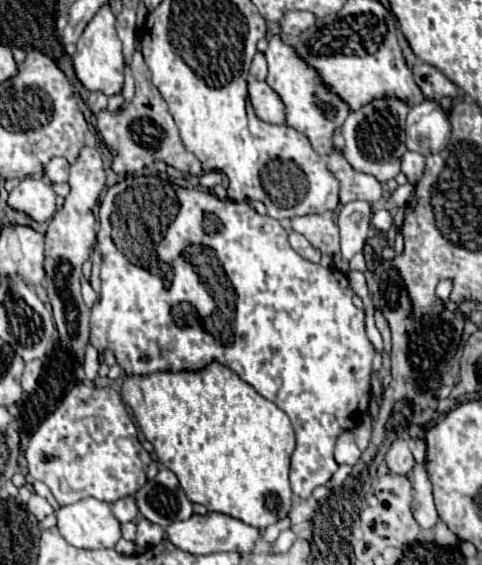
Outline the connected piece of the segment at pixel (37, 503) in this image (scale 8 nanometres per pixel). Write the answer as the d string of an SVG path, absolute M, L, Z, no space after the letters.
M32 494L32 498L28 500L28 510L38 518L38 520L44 520L48 514L52 514L52 506L38 494Z

